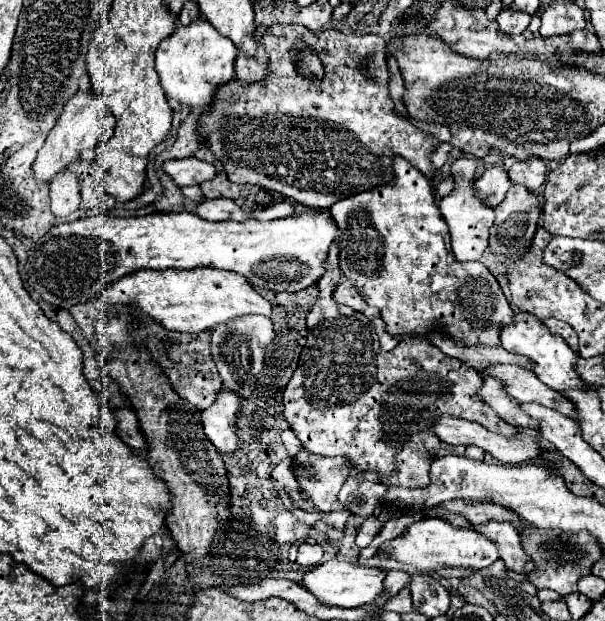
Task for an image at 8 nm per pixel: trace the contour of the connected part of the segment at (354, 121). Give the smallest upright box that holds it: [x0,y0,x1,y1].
[200,23,442,209]

